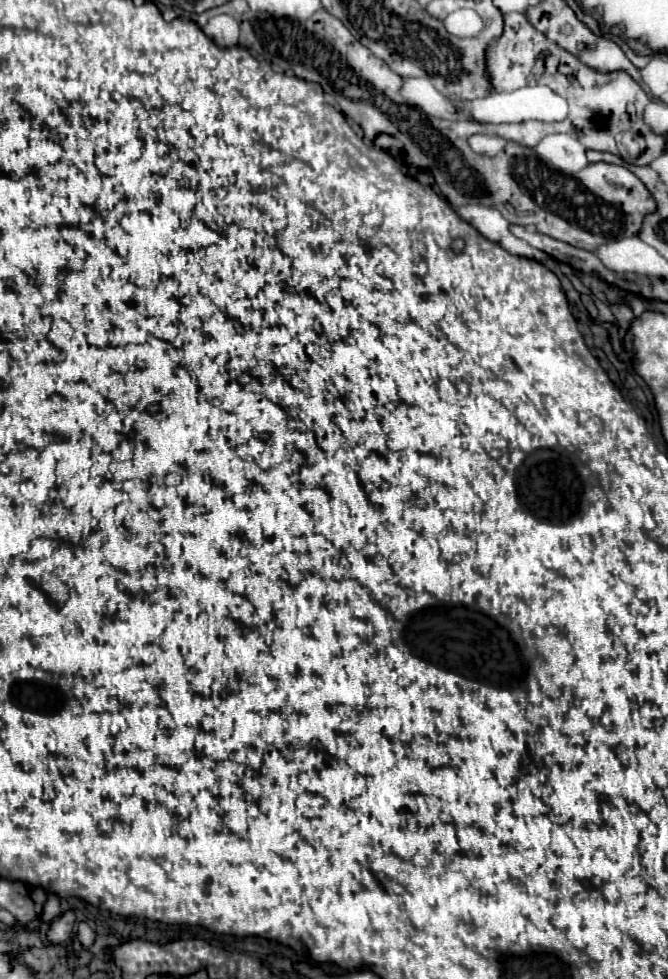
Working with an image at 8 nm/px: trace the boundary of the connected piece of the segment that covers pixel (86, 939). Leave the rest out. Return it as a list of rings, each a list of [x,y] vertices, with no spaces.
[[[79,923],[77,939],[81,941],[83,947],[91,947],[91,945],[93,945],[93,939],[95,939],[95,933],[93,933],[93,929],[91,929],[87,923]]]

